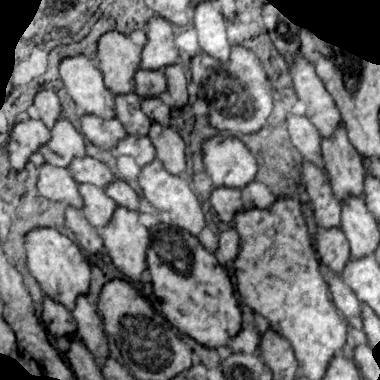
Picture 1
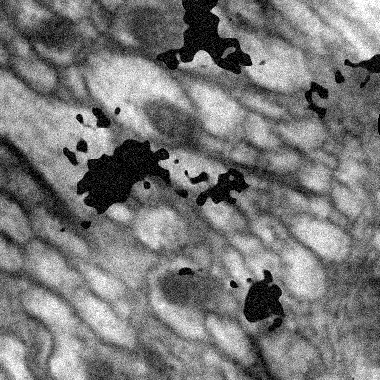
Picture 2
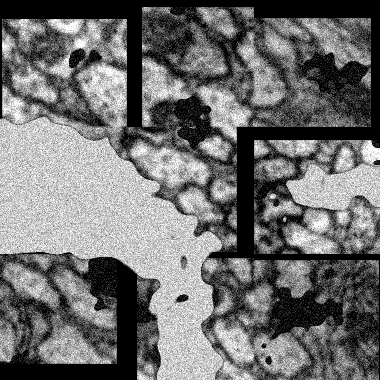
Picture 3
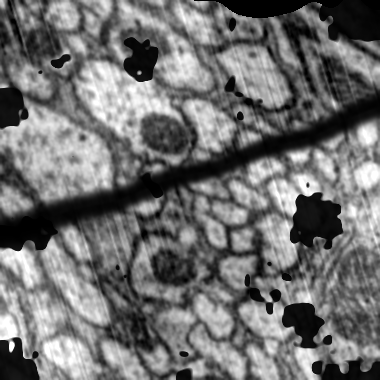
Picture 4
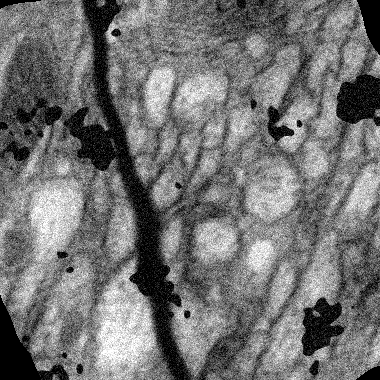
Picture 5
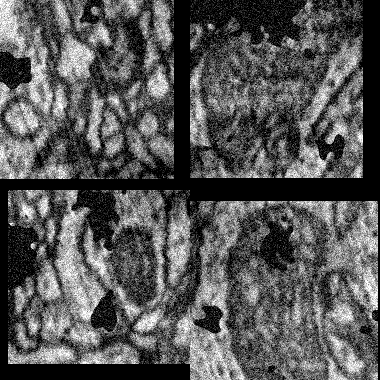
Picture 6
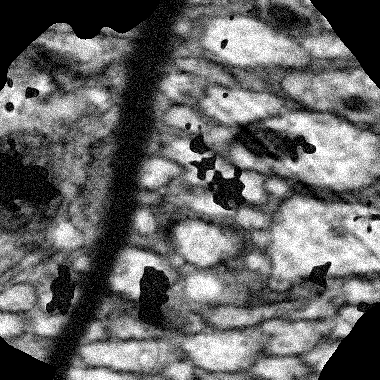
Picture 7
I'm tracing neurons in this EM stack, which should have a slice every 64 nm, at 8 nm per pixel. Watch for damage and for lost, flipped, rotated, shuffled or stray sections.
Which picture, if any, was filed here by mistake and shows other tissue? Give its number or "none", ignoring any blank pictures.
6

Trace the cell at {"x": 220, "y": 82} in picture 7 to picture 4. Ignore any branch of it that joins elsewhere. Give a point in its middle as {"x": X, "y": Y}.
{"x": 250, "y": 116}

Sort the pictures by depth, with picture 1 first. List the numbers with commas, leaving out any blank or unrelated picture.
1, 2, 3, 4, 5, 7

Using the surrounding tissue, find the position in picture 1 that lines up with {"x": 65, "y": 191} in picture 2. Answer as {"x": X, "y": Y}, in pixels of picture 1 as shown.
{"x": 304, "y": 241}

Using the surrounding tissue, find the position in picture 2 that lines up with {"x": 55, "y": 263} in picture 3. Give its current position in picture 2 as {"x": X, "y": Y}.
{"x": 65, "y": 280}

